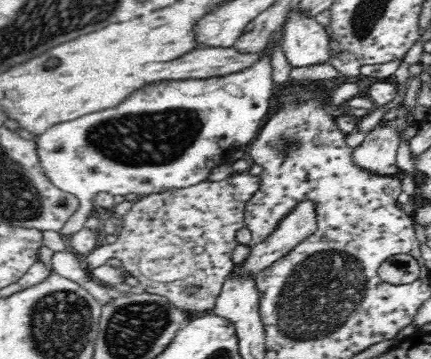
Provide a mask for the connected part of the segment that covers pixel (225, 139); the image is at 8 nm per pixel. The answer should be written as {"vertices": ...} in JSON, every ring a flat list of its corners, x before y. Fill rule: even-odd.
{"vertices":[[266,47,258,61,235,74,150,82,134,90,113,108,86,114,69,122,60,122,40,134,37,149,44,174,55,186,73,194,79,201,73,216,58,230,63,242,69,243,71,235,82,229,87,217,97,211,93,204,96,194,147,196,195,186,209,178,211,170,221,164,223,157,253,142,261,128,263,116,269,112,269,100,273,98,275,81,270,58]]}

